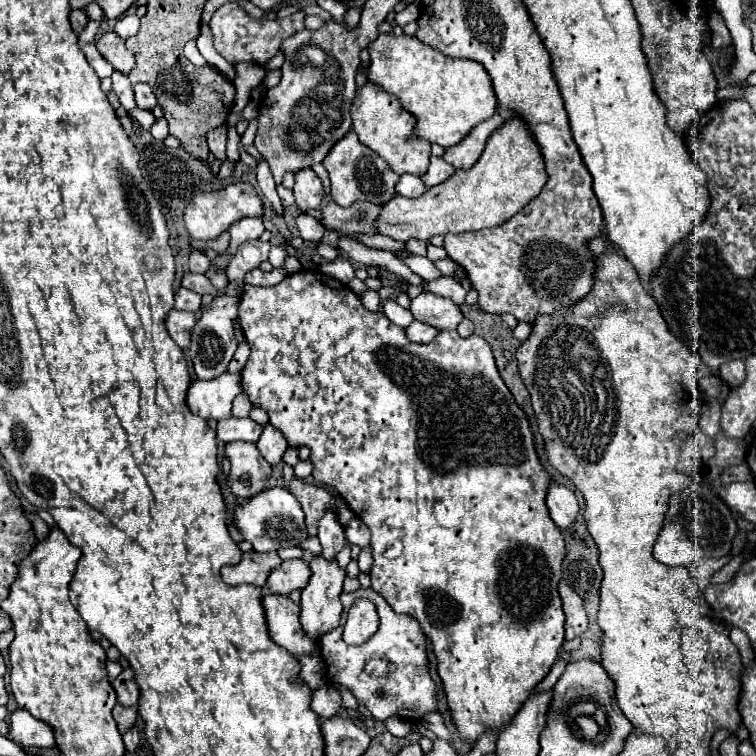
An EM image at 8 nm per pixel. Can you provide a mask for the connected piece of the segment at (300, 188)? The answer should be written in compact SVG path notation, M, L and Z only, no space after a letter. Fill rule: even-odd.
M312 168L296 172L294 198L296 198L296 206L300 208L302 214L306 214L312 208L318 208L324 202L322 180L314 174Z

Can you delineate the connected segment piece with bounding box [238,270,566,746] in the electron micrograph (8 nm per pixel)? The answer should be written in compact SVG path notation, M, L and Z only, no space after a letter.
M300 270L288 274L280 284L270 288L246 284L240 296L238 322L250 344L250 358L240 374L244 392L250 396L254 406L268 412L270 424L284 434L288 446L310 448L314 480L332 486L354 510L354 514L370 528L374 548L374 564L370 568L372 588L380 592L380 596L384 596L384 600L396 612L416 618L426 638L432 642L438 662L436 670L442 680L454 726L460 732L460 740L474 746L484 732L500 732L512 722L522 704L530 698L534 688L548 676L552 664L558 660L558 650L564 642L564 612L558 596L558 582L562 578L562 558L566 552L564 538L548 516L548 506L544 502L550 476L538 462L530 424L522 408L514 402L496 370L492 348L484 338L474 334L462 338L456 330L440 332L430 344L414 344L406 340L404 328L394 326L382 312L366 310L360 298L346 284L322 274L320 270Z

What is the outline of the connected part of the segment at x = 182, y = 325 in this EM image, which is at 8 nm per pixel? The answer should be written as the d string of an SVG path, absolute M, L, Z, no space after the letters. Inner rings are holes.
M170 310L170 314L166 316L166 330L170 334L170 338L180 346L180 348L188 348L190 344L190 332L196 324L196 314L192 312L180 312L180 310Z

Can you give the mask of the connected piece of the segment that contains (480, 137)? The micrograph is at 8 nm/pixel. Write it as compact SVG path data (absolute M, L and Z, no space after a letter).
M494 114L490 120L478 124L460 144L448 148L442 158L444 158L448 164L452 164L454 168L464 168L464 170L472 168L472 166L476 164L476 160L480 158L488 136L490 136L502 122L504 122L504 118L502 118L500 114Z

